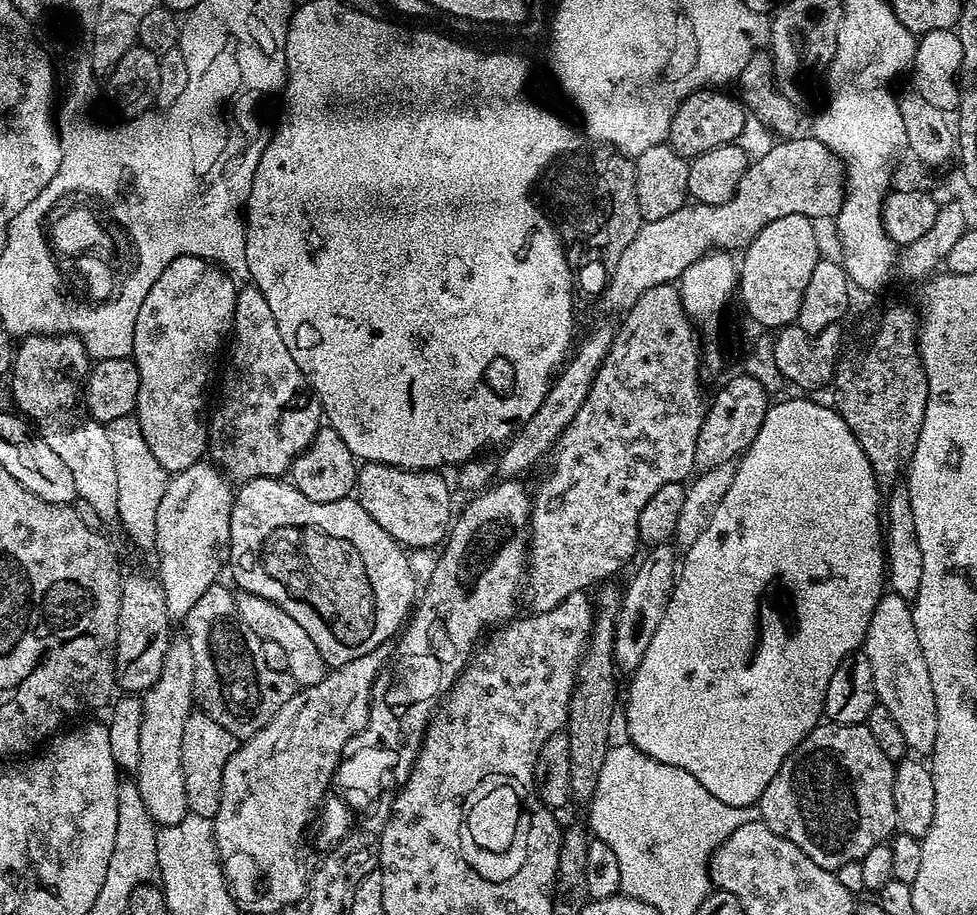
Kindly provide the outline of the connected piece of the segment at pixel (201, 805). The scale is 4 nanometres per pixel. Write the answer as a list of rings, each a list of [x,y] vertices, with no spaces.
[[[199,710],[193,711],[182,726],[180,765],[184,775],[188,807],[195,815],[211,818],[216,814],[220,801],[222,770],[238,747],[237,741],[232,740],[235,740],[233,733],[227,732],[221,724],[214,722],[214,718]]]

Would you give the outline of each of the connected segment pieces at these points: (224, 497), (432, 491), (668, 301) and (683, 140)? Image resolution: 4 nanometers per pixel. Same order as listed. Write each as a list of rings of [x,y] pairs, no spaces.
[[[200,461],[186,470],[175,473],[166,483],[159,500],[155,520],[154,551],[158,554],[158,579],[166,594],[166,602],[171,617],[186,616],[190,607],[201,597],[212,583],[226,556],[229,538],[229,514],[232,509],[233,491],[228,486],[227,477],[211,463]]]
[[[370,460],[361,463],[356,470],[354,498],[405,549],[432,548],[443,541],[454,519],[453,492],[448,489],[443,475],[436,470],[399,468]]]
[[[675,283],[654,286],[643,292],[638,298],[638,302],[634,302],[631,308],[623,313],[623,316],[624,321],[621,322],[620,328],[618,326],[615,329],[612,345],[593,378],[592,387],[586,394],[585,401],[582,402],[581,408],[570,424],[562,430],[550,452],[552,461],[548,464],[548,473],[541,478],[536,492],[534,488],[530,509],[530,543],[528,545],[528,567],[526,569],[526,596],[528,592],[528,600],[532,603],[531,611],[533,613],[550,610],[554,606],[558,606],[558,602],[570,598],[570,594],[591,589],[591,584],[596,584],[599,580],[614,575],[632,555],[635,557],[637,555],[636,548],[638,549],[640,544],[638,514],[642,514],[642,506],[646,506],[646,502],[650,502],[651,496],[658,490],[662,490],[662,486],[687,481],[696,468],[698,430],[702,430],[706,411],[706,396],[704,400],[704,388],[700,385],[702,344],[701,341],[696,341],[698,329],[684,309],[680,289]]]
[[[724,90],[691,92],[676,107],[666,142],[677,154],[685,158],[700,156],[706,150],[714,150],[714,146],[737,143],[744,132],[744,123],[749,123],[750,116],[743,103],[735,95],[732,96],[727,96]]]

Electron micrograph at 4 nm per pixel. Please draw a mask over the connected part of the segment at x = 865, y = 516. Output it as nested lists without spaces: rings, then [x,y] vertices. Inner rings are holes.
[[[784,400],[781,404],[773,403],[769,407],[766,418],[762,422],[754,442],[748,447],[748,451],[739,457],[736,464],[734,482],[730,482],[730,490],[726,490],[722,502],[718,502],[718,510],[714,510],[714,518],[710,518],[710,524],[706,526],[706,530],[702,530],[702,534],[698,534],[698,542],[694,542],[694,546],[690,546],[683,553],[682,563],[679,565],[676,577],[676,585],[672,588],[668,605],[664,611],[664,617],[662,622],[658,622],[658,630],[654,630],[654,638],[650,638],[650,650],[646,650],[642,662],[638,665],[636,671],[631,673],[630,680],[632,680],[632,685],[628,688],[628,705],[625,708],[623,705],[622,708],[622,720],[624,716],[624,724],[628,727],[627,739],[635,748],[642,750],[642,754],[646,754],[658,762],[666,762],[670,766],[678,766],[682,770],[694,774],[694,778],[698,778],[698,782],[702,782],[702,786],[706,786],[706,790],[710,790],[710,794],[714,794],[714,798],[718,798],[718,802],[726,802],[726,806],[753,807],[759,801],[762,790],[766,790],[766,786],[770,786],[770,778],[774,778],[774,774],[778,774],[778,766],[782,766],[782,762],[786,757],[812,733],[817,724],[821,723],[824,716],[826,686],[830,682],[830,674],[834,674],[834,670],[838,670],[838,662],[842,662],[842,658],[846,658],[851,652],[857,651],[863,645],[864,636],[870,626],[870,618],[878,606],[881,596],[885,595],[886,592],[885,537],[882,535],[882,494],[880,498],[881,485],[874,474],[872,463],[866,458],[862,446],[858,446],[858,438],[854,438],[850,426],[846,426],[846,422],[842,422],[842,418],[837,414],[835,407],[829,406],[827,403],[825,404],[819,404],[816,400]]]

